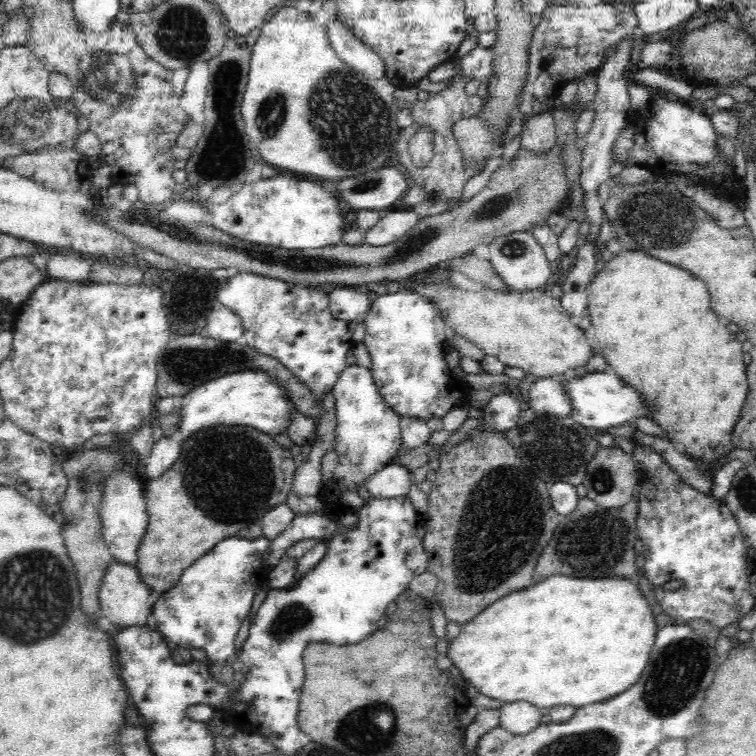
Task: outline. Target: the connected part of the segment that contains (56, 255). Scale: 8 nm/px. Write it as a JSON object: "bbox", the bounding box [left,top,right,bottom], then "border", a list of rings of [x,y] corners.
{"bbox":[46,252,92,281],"border":[[[52,252],[47,256],[46,272],[49,278],[64,278],[70,281],[89,281],[92,264],[76,252]]]}

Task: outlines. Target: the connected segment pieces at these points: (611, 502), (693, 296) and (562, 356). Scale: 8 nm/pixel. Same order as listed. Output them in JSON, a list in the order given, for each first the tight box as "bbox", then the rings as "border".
[{"bbox":[583,445,637,508],"border":[[[598,445],[586,467],[583,485],[587,488],[587,497],[604,508],[616,508],[630,502],[637,490],[635,462],[631,455],[617,445]]]},{"bbox":[587,250,748,459],"border":[[[621,250],[596,272],[587,296],[587,313],[592,317],[597,344],[610,371],[642,393],[643,402],[651,408],[650,419],[668,432],[670,442],[692,458],[705,459],[727,440],[740,416],[748,390],[741,343],[712,310],[706,283],[684,268],[656,260],[644,252]]]},{"bbox":[436,282,594,379],"border":[[[442,282],[436,294],[436,309],[440,310],[442,318],[448,318],[451,330],[462,334],[464,338],[472,340],[482,346],[484,354],[496,356],[505,366],[522,369],[525,373],[535,375],[538,379],[562,376],[566,372],[574,372],[577,368],[585,368],[594,356],[592,346],[588,344],[584,330],[578,327],[577,322],[562,311],[562,306],[556,298],[544,296],[542,289],[531,291],[510,291],[510,294],[496,294],[494,290],[476,292],[460,292],[454,284]]]}]

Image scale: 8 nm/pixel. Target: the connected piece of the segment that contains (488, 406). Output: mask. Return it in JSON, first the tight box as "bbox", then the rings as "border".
{"bbox":[481,386,520,433],"border":[[[509,386],[504,387],[502,391],[494,394],[489,401],[485,404],[485,410],[481,417],[484,421],[502,433],[510,430],[520,416],[519,401],[516,397],[512,396],[512,389]]]}

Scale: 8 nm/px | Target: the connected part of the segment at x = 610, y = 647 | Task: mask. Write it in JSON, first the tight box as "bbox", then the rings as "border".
{"bbox":[448,576,658,709],"border":[[[550,576],[540,586],[494,601],[461,631],[460,638],[449,644],[448,657],[484,696],[501,702],[525,700],[538,708],[570,705],[579,709],[620,694],[640,678],[654,648],[658,627],[636,578]]]}

